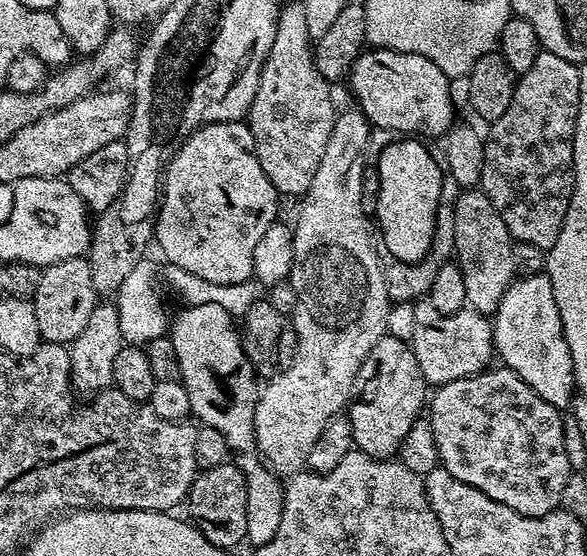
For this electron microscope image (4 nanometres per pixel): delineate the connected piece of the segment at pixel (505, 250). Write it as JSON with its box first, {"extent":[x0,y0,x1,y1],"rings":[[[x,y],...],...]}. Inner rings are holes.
{"extent":[455,187,517,314],"rings":[[[480,187],[461,190],[455,202],[455,263],[463,270],[463,283],[467,289],[467,305],[477,312],[486,314],[496,313],[499,302],[503,302],[503,294],[512,286],[517,271],[515,270],[515,254],[513,235],[507,230],[507,222],[491,206],[491,198],[481,191]]]}

